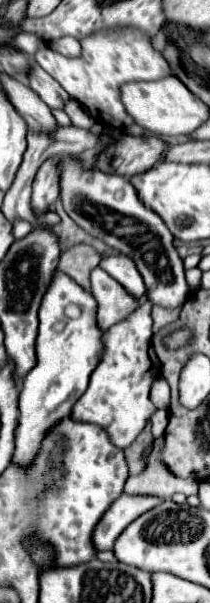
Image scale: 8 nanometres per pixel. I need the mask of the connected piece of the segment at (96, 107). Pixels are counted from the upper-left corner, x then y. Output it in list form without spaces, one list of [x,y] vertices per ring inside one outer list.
[[[122,29],[118,33],[102,31],[86,37],[82,41],[80,57],[74,59],[52,51],[48,45],[40,45],[34,53],[34,61],[48,75],[52,75],[72,99],[80,101],[96,121],[102,121],[120,131],[134,125],[134,121],[128,117],[128,113],[124,113],[124,107],[120,105],[120,85],[128,81],[154,81],[170,73],[162,53],[154,51],[150,39],[136,29]]]

